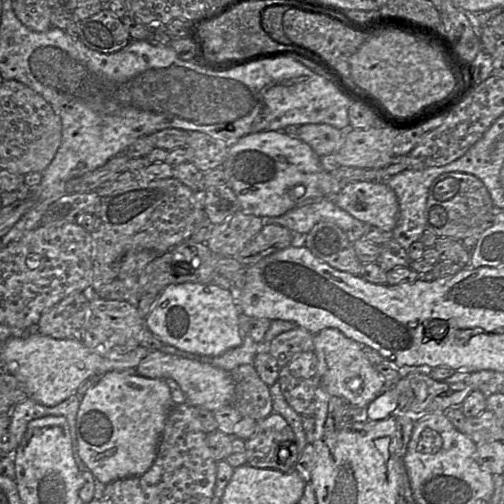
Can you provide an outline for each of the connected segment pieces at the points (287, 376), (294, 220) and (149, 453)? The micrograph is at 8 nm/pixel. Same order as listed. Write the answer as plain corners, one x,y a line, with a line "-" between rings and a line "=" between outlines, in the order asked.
314,351
295,354
281,367
278,383
285,400
299,415
314,415
315,395
320,387
=
322,198
318,202
298,206
282,216
262,217
262,221
264,225
278,224
286,227
296,237
305,236
315,224
321,221
334,222
344,232
364,224
338,207
329,198
=
124,371
103,374
81,397
76,417
78,454
95,479
109,484
146,473
155,461
165,422
173,406
171,389
164,379
147,378

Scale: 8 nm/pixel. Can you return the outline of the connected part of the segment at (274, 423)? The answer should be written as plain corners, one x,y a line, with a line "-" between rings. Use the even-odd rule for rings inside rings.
277,413
258,421
255,432
245,441
247,464
255,468
290,472
301,457
293,430
-
282,448
288,451
289,456
281,463
278,454

